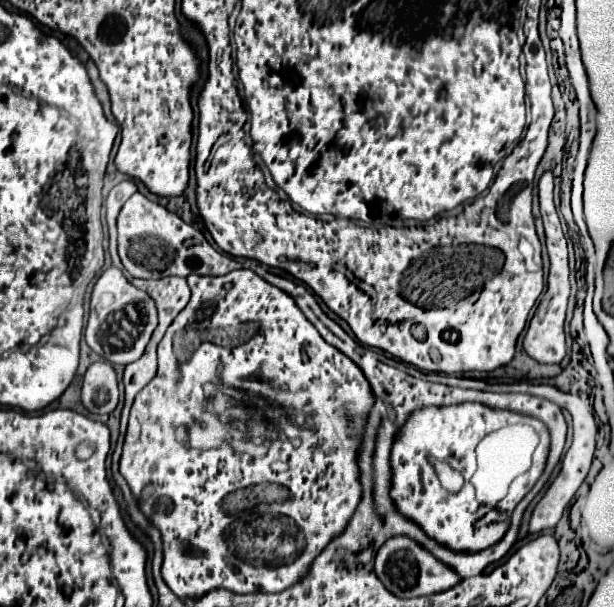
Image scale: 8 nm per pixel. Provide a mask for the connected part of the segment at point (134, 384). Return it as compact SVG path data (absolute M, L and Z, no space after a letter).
M150 341L144 355L138 361L126 365L126 369L124 369L124 377L122 377L122 381L124 381L124 409L122 409L122 415L124 417L128 415L136 393L144 385L148 385L150 379L156 375L156 345L158 343Z

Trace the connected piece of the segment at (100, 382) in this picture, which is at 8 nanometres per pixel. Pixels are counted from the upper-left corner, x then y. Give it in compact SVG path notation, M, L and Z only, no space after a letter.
M108 361L88 367L82 381L82 405L90 413L112 413L118 405L118 381Z

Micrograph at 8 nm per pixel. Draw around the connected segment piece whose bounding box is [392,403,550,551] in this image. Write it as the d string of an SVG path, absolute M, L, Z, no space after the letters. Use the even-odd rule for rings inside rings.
M462 403L456 407L426 407L410 415L410 419L400 429L398 439L394 441L392 447L392 499L398 511L408 519L416 521L432 539L456 551L480 551L500 541L508 527L508 521L504 519L504 523L500 521L500 523L490 523L480 527L480 521L488 513L488 507L480 507L480 503L476 503L474 489L468 483L468 479L476 469L474 449L482 441L482 437L490 431L496 431L498 427L506 427L514 423L526 423L534 427L534 431L538 431L540 435L540 445L538 445L538 459L534 459L530 471L518 477L518 483L514 485L514 495L510 495L510 503L498 505L498 509L504 515L510 515L512 509L518 505L518 501L532 489L532 485L544 471L546 457L548 457L548 443L550 443L548 431L534 417L512 413L512 411L490 409L480 403ZM432 461L446 461L452 469L462 471L466 483L460 493L452 495L440 487Z

